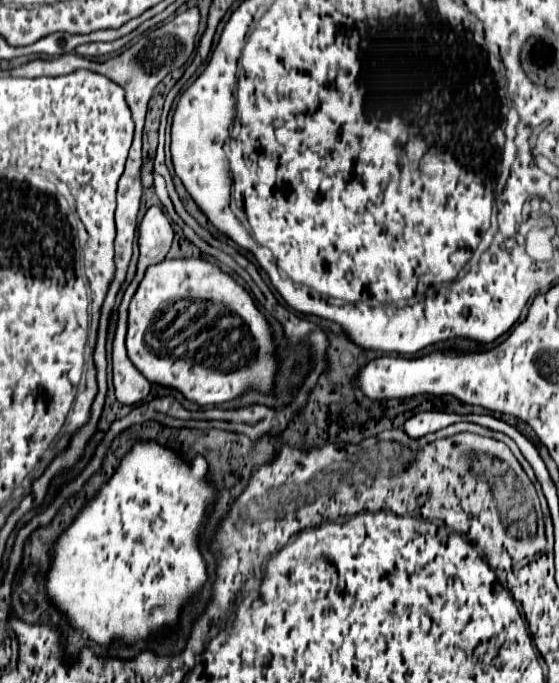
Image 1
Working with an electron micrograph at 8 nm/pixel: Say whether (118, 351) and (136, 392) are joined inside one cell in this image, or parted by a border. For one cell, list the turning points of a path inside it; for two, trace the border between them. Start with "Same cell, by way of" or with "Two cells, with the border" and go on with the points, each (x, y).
Same cell, by way of (126, 371)

